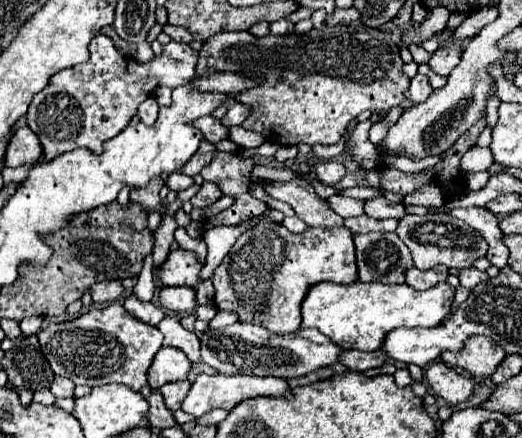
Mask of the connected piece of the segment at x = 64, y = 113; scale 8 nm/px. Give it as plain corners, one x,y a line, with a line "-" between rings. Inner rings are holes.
104,34
94,36
90,42
90,60
76,68
60,70
56,76
52,76
48,86
32,100
32,104
28,108
26,124
38,136
38,140
42,144
42,158
52,160
58,154
70,152
74,148
88,148
92,154
100,154
102,144
106,140
114,138
116,134
120,134
128,126
128,122
136,114
138,104
142,100
146,100
156,86
176,88
176,86
188,84
196,74
196,62
198,62
198,54
188,44
168,42
164,46
164,52
160,56
156,56
152,62
138,64
134,58
128,60
122,54
118,54
110,36
104,36

